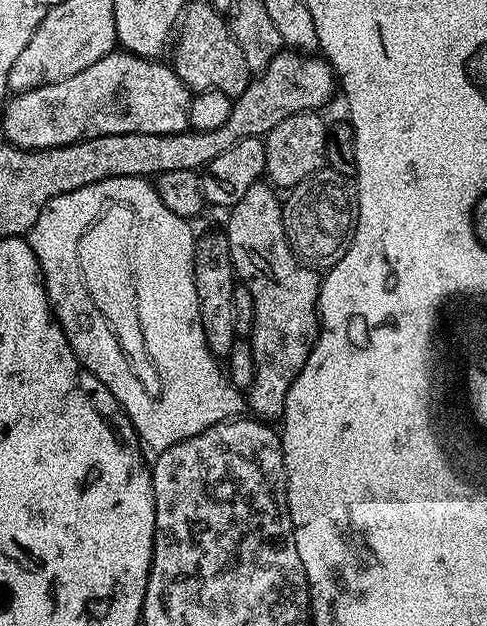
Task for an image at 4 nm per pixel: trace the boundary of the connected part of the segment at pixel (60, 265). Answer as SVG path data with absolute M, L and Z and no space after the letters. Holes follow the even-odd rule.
M109 178L100 180L96 184L88 184L84 188L76 188L72 192L64 192L48 204L40 212L36 224L30 229L28 241L36 260L42 269L42 282L46 286L46 297L50 300L50 309L58 326L62 329L62 334L66 338L66 343L72 348L76 360L116 400L121 404L123 412L128 416L128 420L134 426L134 431L138 433L139 439L147 447L150 446L154 452L161 452L174 446L177 442L188 440L208 428L212 428L218 422L228 422L232 418L237 418L244 410L244 394L230 383L226 377L219 359L208 348L204 340L204 328L200 320L200 304L196 296L196 284L194 283L194 251L196 249L196 237L194 230L187 219L176 216L164 200L160 200L157 189L145 178ZM142 198L150 198L150 204L154 204L150 218L146 220L144 204ZM111 204L121 204L129 206L133 217L142 224L142 238L146 238L146 250L142 250L142 266L138 266L138 277L142 278L142 310L146 310L146 326L142 329L146 347L150 353L150 358L156 364L158 375L162 381L162 393L160 396L149 394L136 380L112 328L104 320L104 316L96 308L96 304L88 296L88 288L82 282L82 274L78 270L78 245L84 236L84 232L89 226L86 225L86 214L101 214L107 206Z

